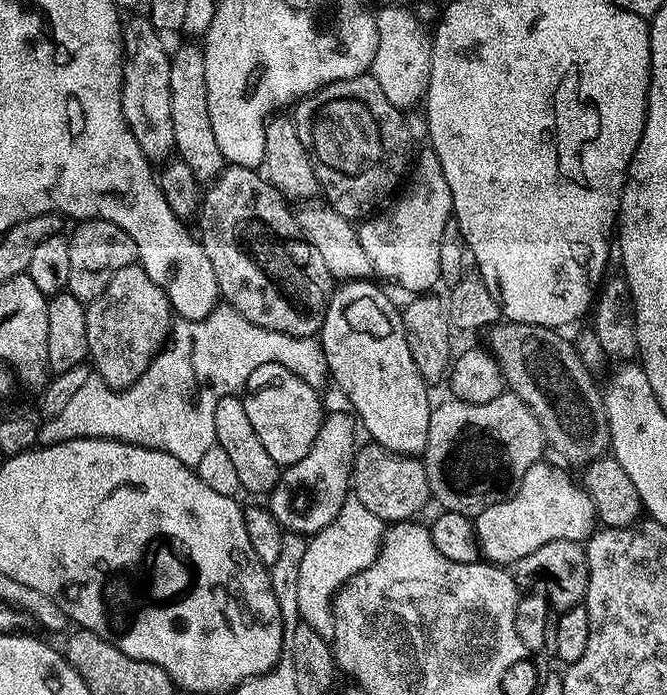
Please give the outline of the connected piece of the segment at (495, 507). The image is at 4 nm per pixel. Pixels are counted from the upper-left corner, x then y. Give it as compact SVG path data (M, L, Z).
M537 462L526 470L526 474L516 485L516 491L507 498L497 499L495 502L477 512L474 517L476 542L480 545L480 555L487 563L497 566L515 566L522 558L526 558L538 546L546 546L546 542L555 540L587 541L597 527L596 507L583 487L578 486L560 468L552 464Z

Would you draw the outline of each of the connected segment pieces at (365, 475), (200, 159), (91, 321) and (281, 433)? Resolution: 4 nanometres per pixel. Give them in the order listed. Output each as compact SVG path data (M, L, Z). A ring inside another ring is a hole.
M368 442L355 453L352 464L351 491L379 520L385 522L409 521L415 512L424 508L424 503L429 503L430 493L428 479L424 469L423 459L414 456L399 456L383 448L381 444Z
M184 42L170 59L170 118L174 122L175 155L190 170L194 170L197 180L211 182L224 171L226 161L218 142L214 142L214 126L210 126L210 114L206 102L206 80L204 78L204 54L195 43Z
M139 263L118 270L106 290L86 308L88 354L95 375L101 376L113 390L133 384L156 353L164 347L174 327L174 313L166 294L146 274Z
M277 364L258 366L258 370L250 374L246 388L247 391L242 396L246 415L250 418L250 426L254 426L254 434L258 434L262 446L266 446L266 454L270 454L270 458L274 458L274 462L281 466L298 463L300 459L306 457L307 452L314 446L315 436L326 415L326 408L320 405L321 393L311 388L298 374L286 370L286 366Z

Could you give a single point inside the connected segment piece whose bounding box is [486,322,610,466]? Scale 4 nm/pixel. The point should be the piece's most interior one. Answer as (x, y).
(540, 366)

